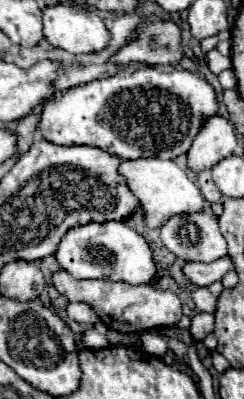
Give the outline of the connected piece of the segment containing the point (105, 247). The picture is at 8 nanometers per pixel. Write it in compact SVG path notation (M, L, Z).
M103 222L103 224L85 224L79 228L71 228L59 248L55 252L57 264L67 270L73 278L107 278L107 280L123 280L129 284L149 284L155 276L155 262L149 244L135 230L127 228L123 222Z

